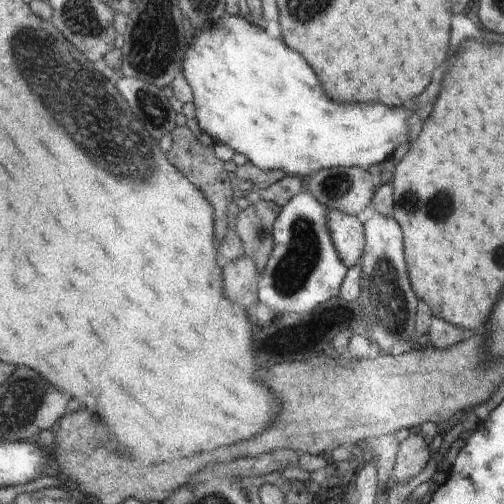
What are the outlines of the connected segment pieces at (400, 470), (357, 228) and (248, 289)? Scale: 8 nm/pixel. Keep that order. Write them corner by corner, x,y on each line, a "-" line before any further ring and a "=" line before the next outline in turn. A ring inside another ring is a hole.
419,431
412,432
399,443
399,451
393,468
394,483
404,484
422,472
432,456
428,445
=
326,207
326,212
328,212
326,224
335,243
336,252
342,264
345,264
348,269
352,268
360,260
362,250
366,250
362,224
356,220
356,216
336,208
=
242,256
242,258
225,262
222,272
224,272
226,296
234,304
240,304
247,309
259,302
258,283
260,275
254,258

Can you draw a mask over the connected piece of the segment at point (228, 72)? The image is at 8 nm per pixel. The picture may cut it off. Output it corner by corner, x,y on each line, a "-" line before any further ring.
225,15
224,18
214,22
213,24
206,24
202,30
194,32
193,39
188,42
188,56
182,62
181,73
186,77
188,86
192,89
193,100
196,119
198,127
202,132
208,134
215,143
226,144
235,152
244,154
246,158
255,164
258,168
268,170
284,171
288,175
298,176
301,179
307,178
309,175
314,175
322,169
329,169
332,167
362,167
368,168
373,164
378,164
382,160
386,160
388,156
392,156
394,148
400,146
400,142
404,142
408,138
408,130
410,126
418,120
418,114
410,114
404,108
388,108
382,104
338,104
334,100
330,100
324,90
322,84
318,82
314,70
310,68
310,64
304,60
302,54
290,50
282,40
272,40
270,36
266,36
264,30
260,30
258,26
248,28
245,18
240,18
240,15

